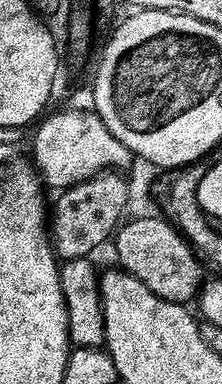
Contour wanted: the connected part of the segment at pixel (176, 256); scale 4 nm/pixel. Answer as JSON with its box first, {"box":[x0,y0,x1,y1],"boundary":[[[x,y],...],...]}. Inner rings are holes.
{"box":[114,217,206,305],"boundary":[[[163,217],[155,218],[132,220],[129,218],[127,221],[121,222],[114,235],[116,259],[120,262],[117,264],[134,277],[138,277],[138,281],[142,281],[142,285],[146,285],[146,289],[150,289],[150,293],[154,293],[166,301],[174,301],[185,305],[191,304],[191,299],[193,302],[199,296],[202,280],[206,275],[206,272],[200,268],[202,266],[201,260],[196,252],[192,250],[192,244],[167,219]]]}

